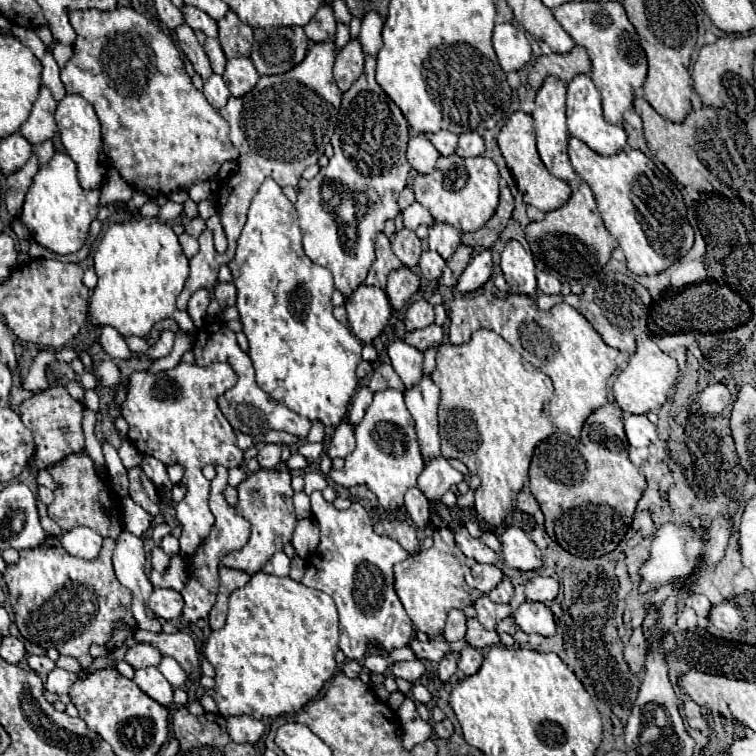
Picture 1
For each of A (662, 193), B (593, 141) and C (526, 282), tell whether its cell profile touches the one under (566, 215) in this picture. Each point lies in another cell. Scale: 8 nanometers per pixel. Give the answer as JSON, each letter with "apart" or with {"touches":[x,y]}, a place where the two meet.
{"A":{"touches":[600,213]},"B":"apart","C":{"touches":[533,257]}}

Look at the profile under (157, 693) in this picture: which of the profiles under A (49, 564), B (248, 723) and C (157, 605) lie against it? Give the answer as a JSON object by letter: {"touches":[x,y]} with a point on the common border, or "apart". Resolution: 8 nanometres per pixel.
{"A":"apart","B":"apart","C":"apart"}

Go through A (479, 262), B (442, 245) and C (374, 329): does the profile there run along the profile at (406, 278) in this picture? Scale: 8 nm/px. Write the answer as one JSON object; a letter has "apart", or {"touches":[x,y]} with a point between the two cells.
{"A":"apart","B":"apart","C":{"touches":[388,301]}}

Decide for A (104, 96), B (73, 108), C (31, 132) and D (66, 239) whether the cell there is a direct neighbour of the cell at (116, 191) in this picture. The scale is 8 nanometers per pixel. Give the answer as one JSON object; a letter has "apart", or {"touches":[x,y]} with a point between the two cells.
{"A":{"touches":[122,178]},"B":{"touches":[104,177]},"C":"apart","D":{"touches":[99,196]}}

